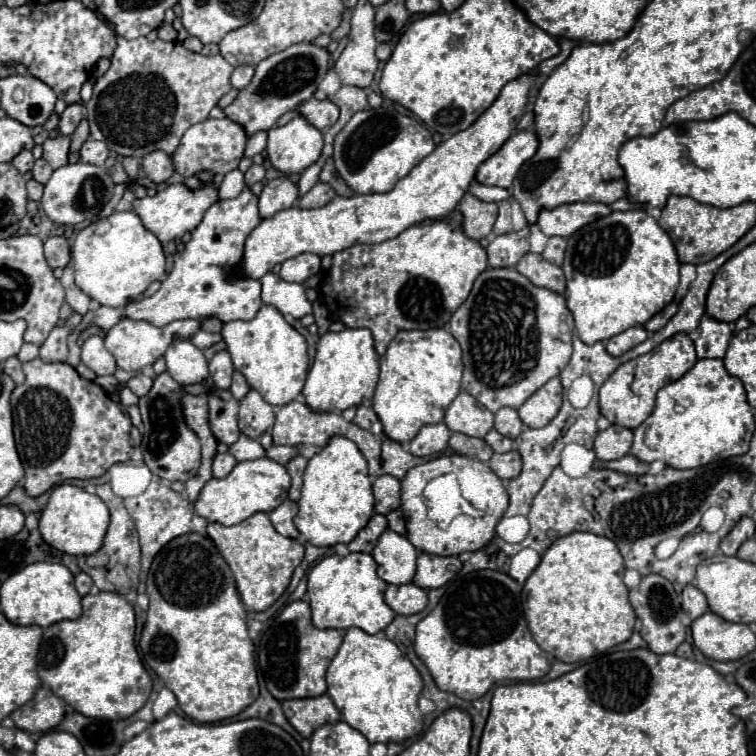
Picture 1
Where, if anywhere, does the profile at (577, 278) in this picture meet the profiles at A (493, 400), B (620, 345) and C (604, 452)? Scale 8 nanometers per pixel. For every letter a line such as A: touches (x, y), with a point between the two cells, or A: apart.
A: touches (570, 312)
B: touches (623, 330)
C: apart

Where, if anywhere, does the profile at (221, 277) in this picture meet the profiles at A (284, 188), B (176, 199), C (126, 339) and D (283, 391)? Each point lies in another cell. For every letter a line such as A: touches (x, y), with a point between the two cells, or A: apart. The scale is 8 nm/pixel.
A: touches (258, 207)
B: touches (204, 214)
C: touches (150, 322)
D: touches (244, 319)

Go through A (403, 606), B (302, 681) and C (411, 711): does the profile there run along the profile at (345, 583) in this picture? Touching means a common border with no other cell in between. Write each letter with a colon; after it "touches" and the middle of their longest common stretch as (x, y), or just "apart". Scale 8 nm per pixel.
A: touches (386, 602)
B: touches (314, 624)
C: touches (363, 630)

